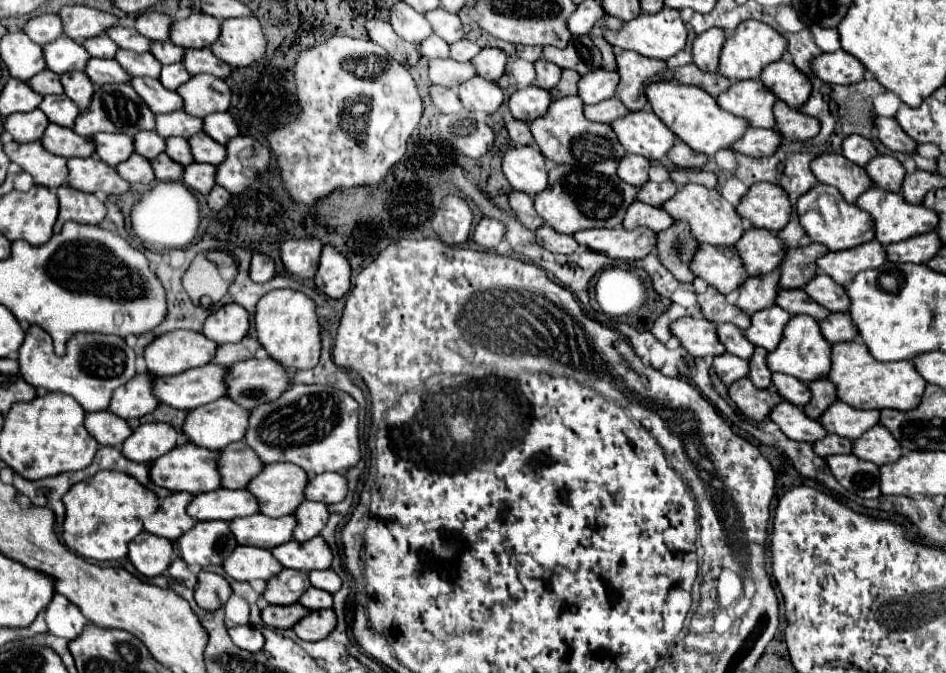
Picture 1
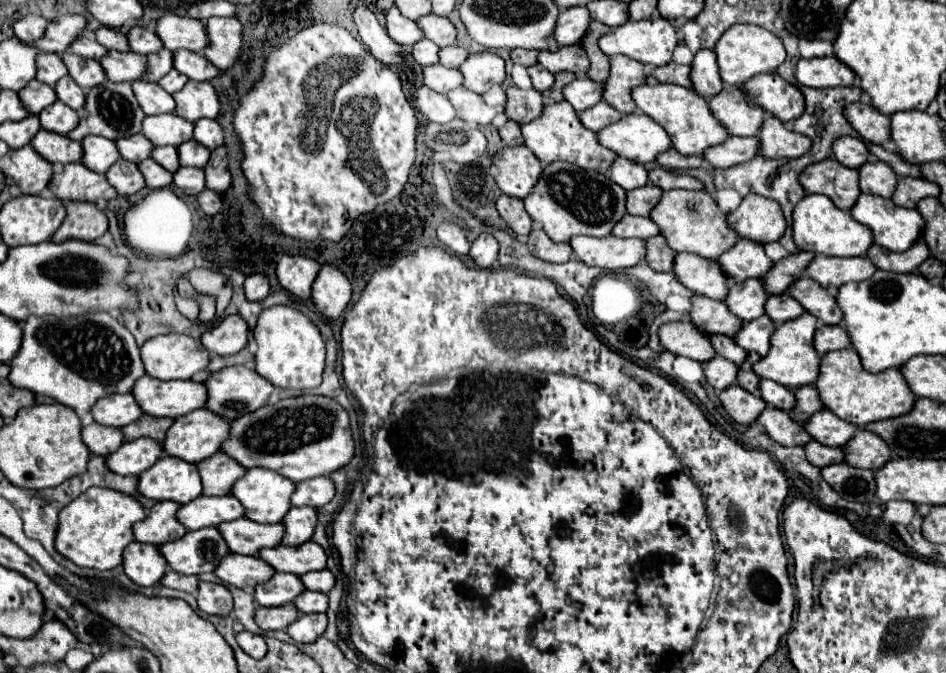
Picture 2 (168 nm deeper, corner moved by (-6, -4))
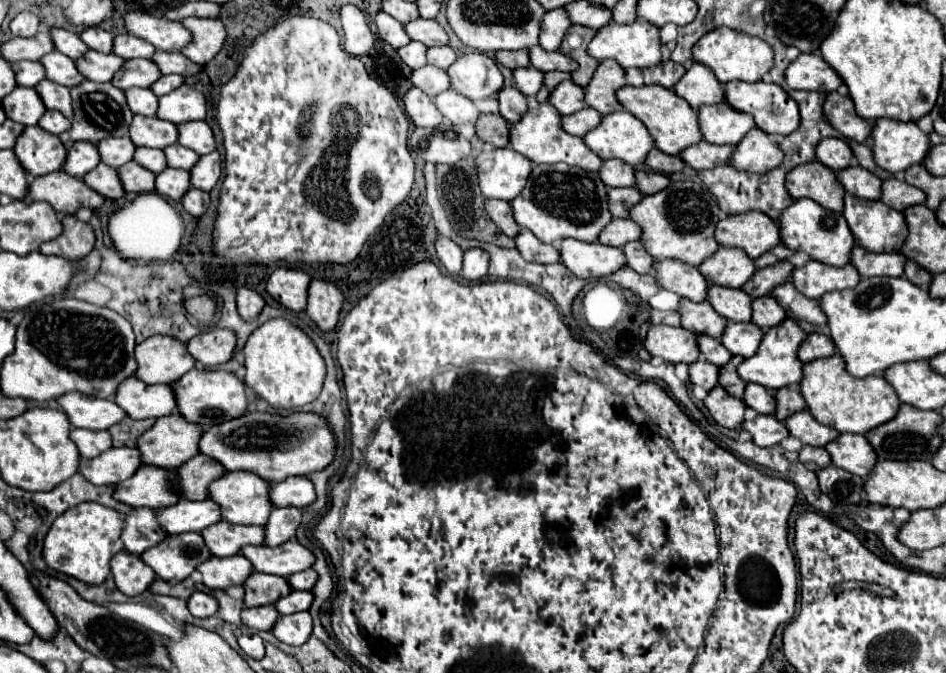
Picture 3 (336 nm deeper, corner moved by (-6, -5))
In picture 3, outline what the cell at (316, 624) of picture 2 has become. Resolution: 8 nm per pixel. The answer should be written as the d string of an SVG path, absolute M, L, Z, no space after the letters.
M301 611L301 613L293 613L293 615L285 615L279 617L277 623L273 625L271 633L285 645L303 645L313 629L313 619L309 615L309 611Z

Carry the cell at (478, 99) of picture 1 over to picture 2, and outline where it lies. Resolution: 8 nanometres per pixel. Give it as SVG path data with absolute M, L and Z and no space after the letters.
M463 86L451 90L447 96L449 96L451 104L455 106L457 116L463 118L463 120L467 120L467 122L473 122L477 126L491 124L491 120L495 118L495 114L503 112L503 106L489 106L489 104L485 104L485 100L483 100L481 94L469 92Z

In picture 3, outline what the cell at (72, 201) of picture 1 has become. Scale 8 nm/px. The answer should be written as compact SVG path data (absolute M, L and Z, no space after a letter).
M63 215L63 233L57 239L45 241L39 251L45 255L65 257L67 261L81 261L95 245L91 225L79 221L75 215Z

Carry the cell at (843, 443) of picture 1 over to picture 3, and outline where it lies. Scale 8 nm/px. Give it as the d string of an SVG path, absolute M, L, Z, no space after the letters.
M805 445L805 447L799 451L799 461L801 461L807 469L811 469L811 471L819 471L819 469L831 465L831 457L829 457L829 453L827 453L823 447L807 447L807 445Z

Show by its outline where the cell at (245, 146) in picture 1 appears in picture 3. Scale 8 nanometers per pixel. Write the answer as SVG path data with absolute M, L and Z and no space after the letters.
M213 151L209 155L203 155L197 161L197 165L193 165L193 169L189 173L191 173L191 185L193 187L203 189L203 191L211 191L221 177L221 157L219 157L219 153Z

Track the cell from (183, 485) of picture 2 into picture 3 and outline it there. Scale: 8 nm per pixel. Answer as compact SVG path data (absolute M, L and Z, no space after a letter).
M141 465L137 473L115 485L113 497L131 507L165 509L179 501L179 493L173 487L175 473L169 469L157 469Z

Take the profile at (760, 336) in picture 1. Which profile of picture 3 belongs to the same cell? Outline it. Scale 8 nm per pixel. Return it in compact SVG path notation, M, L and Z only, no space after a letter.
M731 323L725 327L721 343L731 355L751 357L755 355L759 343L761 343L761 329L751 323Z

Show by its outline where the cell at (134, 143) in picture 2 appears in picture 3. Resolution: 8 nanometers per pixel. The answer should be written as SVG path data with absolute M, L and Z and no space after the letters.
M107 137L105 141L97 143L99 157L105 165L111 165L113 169L119 169L127 161L133 159L135 145L129 137Z

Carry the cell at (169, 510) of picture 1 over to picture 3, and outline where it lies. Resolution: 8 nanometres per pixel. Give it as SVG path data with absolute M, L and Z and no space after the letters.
M133 509L123 519L121 541L125 551L133 555L141 555L145 549L163 541L165 531L161 531L153 509Z

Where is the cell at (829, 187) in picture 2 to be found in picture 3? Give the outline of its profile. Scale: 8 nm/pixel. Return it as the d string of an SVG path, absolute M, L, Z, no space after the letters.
M811 161L791 169L785 179L785 189L793 199L809 197L829 211L841 213L843 209L845 191L837 183L835 173L819 161Z

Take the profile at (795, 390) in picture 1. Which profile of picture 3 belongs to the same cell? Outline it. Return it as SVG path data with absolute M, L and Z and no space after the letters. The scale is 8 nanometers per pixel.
M749 383L745 387L743 401L747 407L757 411L759 415L773 415L775 413L775 395L773 395L773 391L765 389L763 385Z

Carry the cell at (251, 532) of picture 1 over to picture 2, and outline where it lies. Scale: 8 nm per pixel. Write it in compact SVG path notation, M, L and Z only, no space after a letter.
M249 518L219 524L219 530L231 552L251 556L257 554L261 548L275 548L275 544L281 542L285 536L283 524L259 524Z

